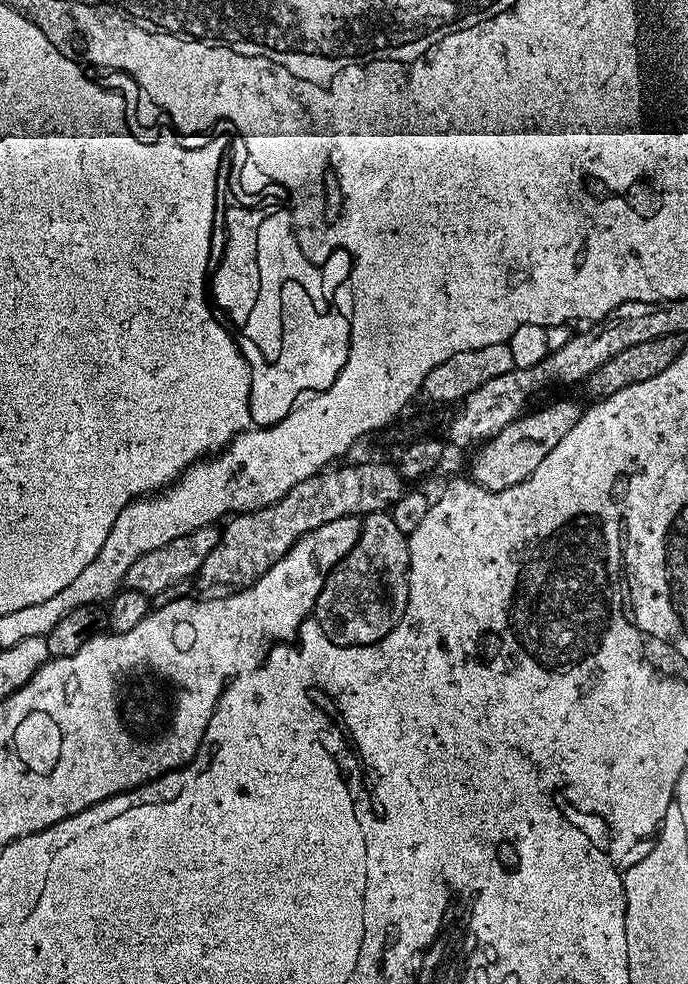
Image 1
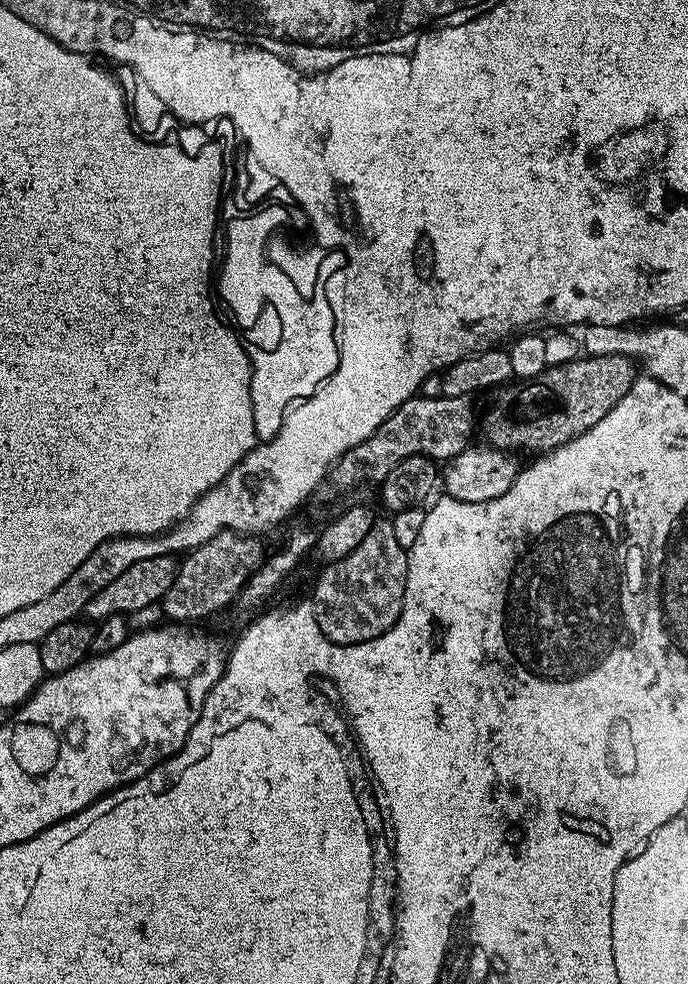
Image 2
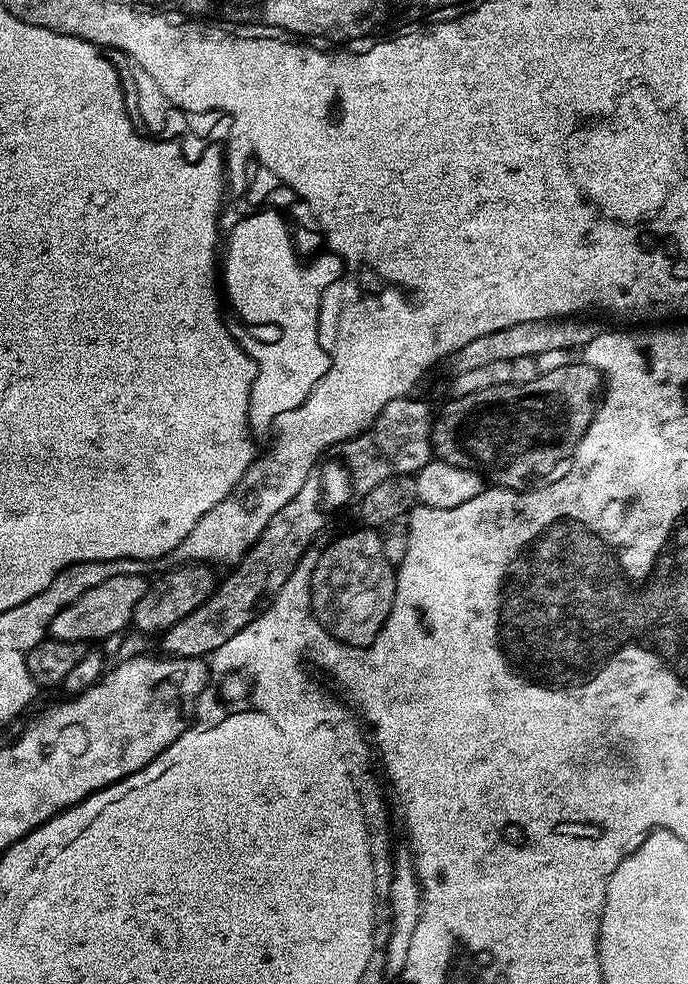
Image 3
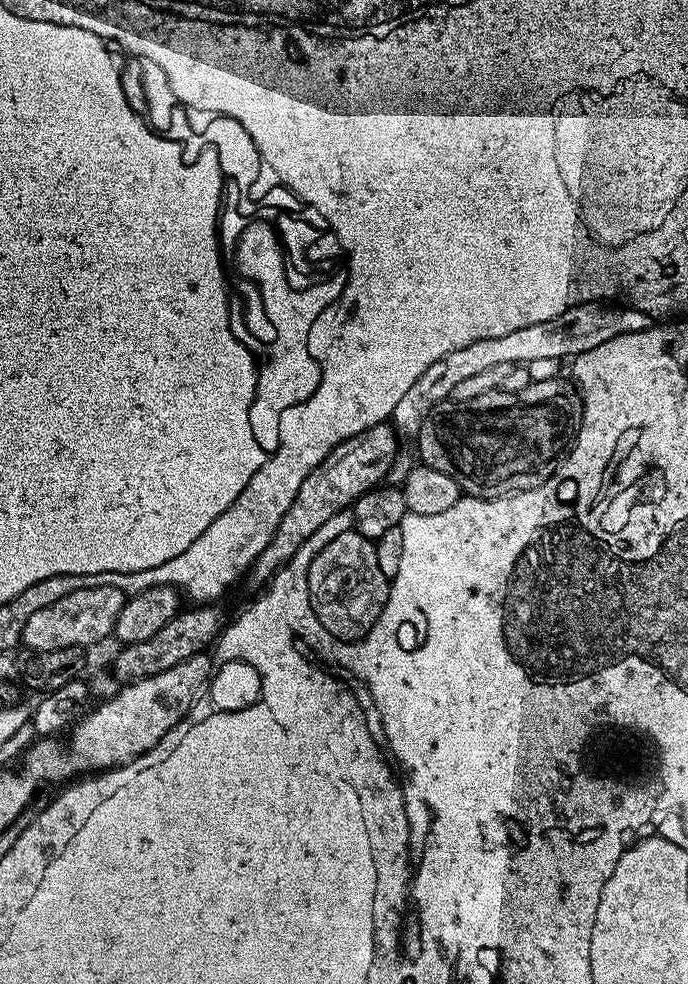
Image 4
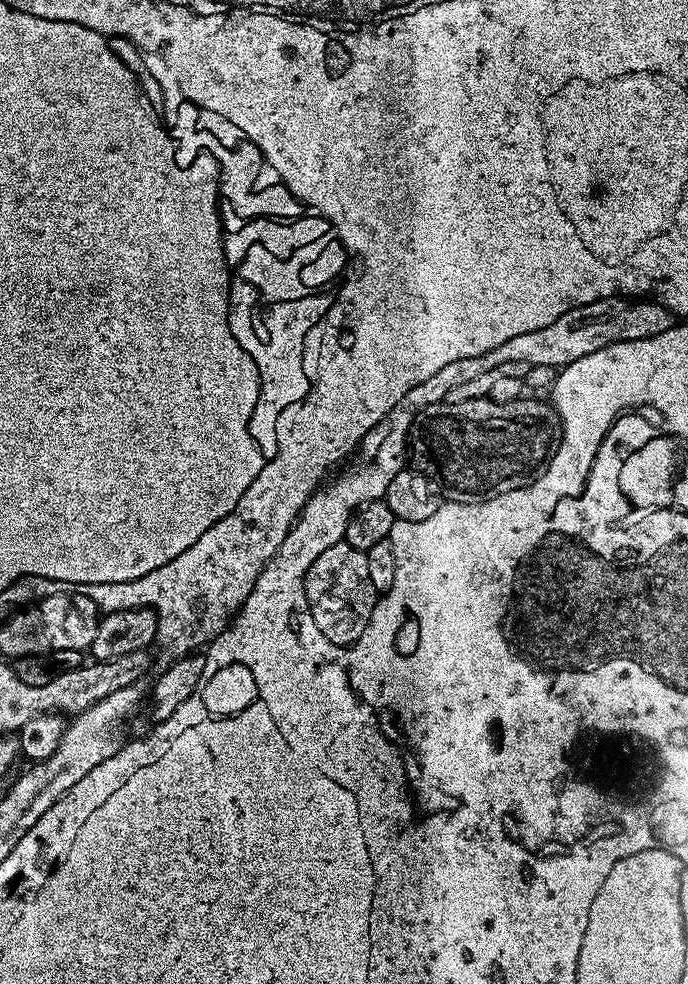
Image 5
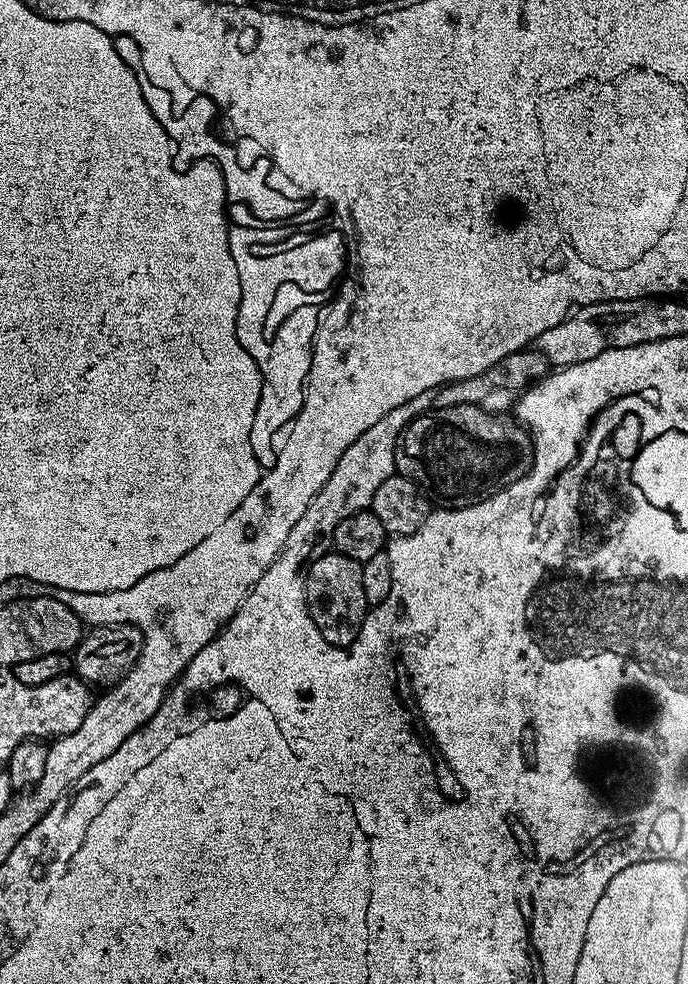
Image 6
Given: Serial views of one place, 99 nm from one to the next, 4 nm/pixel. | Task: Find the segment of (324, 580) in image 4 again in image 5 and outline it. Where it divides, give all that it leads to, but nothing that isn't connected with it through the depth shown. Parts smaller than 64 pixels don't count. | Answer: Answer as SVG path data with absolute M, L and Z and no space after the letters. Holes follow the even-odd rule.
M343 542L330 546L303 573L304 599L318 626L320 635L333 646L351 646L359 641L376 608L378 593L370 582L370 562L367 552Z

